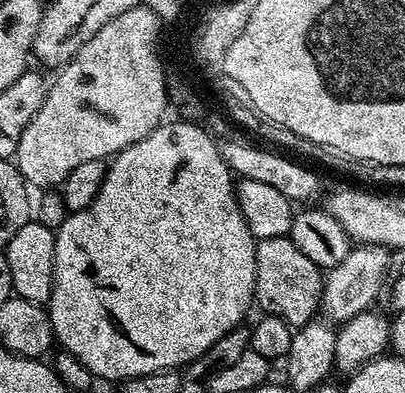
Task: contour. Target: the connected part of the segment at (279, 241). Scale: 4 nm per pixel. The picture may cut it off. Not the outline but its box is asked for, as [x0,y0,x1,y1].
[254,237,323,328]

